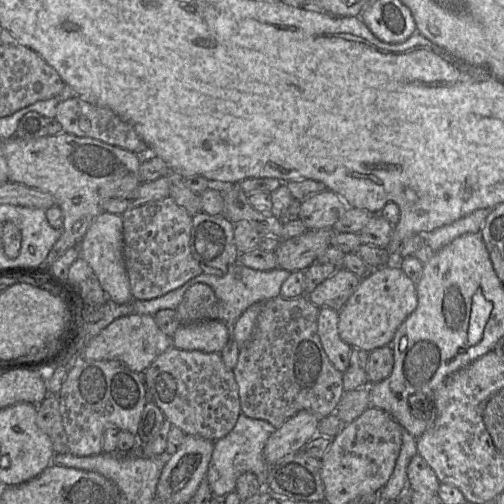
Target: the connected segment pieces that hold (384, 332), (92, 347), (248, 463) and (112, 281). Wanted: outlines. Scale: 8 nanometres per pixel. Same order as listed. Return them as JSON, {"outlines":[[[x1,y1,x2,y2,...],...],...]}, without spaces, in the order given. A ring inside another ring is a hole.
{"outlines":[[[396,263,373,269,361,279,358,287,339,313,340,338,351,348,371,352,390,345,399,326,417,307,415,283]],[[131,313,112,321,98,335,92,338,83,348,78,358,84,360,118,360,136,373,143,373,150,364,162,353,173,347,172,337,165,335,157,326,154,316]],[[241,413,234,428,224,437,214,442,214,450,210,459,206,480,214,498,225,498,235,491,236,480,243,473,253,473,261,486,267,489,267,473,269,465,263,457,263,449,271,434,276,430,270,423,261,419,253,419]],[[101,212,90,224,80,242,79,257,93,269,108,299,123,305,133,300,123,256,123,221,121,215]]]}

